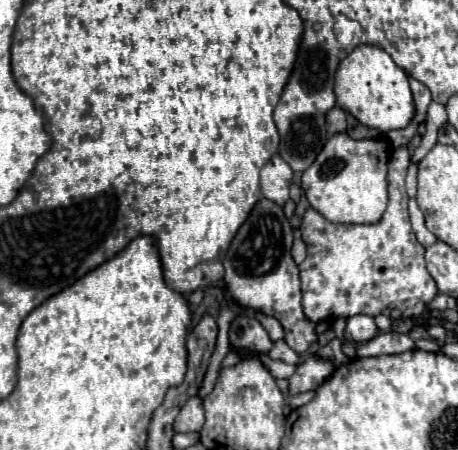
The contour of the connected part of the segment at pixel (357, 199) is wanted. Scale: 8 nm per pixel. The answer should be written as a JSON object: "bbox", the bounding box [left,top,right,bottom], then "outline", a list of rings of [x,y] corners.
{"bbox":[302,133,392,223],"outline":[[[336,133],[328,139],[316,163],[302,175],[302,189],[310,205],[320,211],[332,223],[378,223],[388,205],[388,161],[392,155],[392,145],[386,137],[380,139],[352,139],[348,133]]]}

